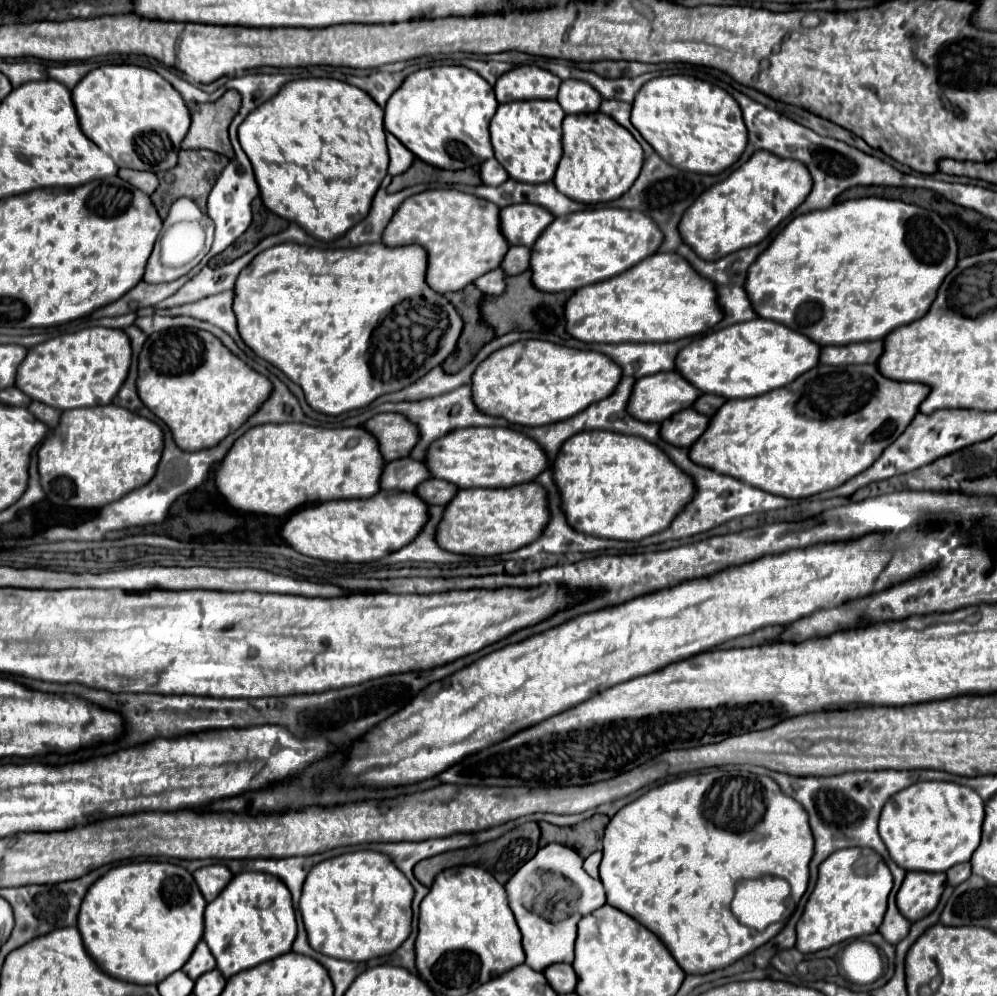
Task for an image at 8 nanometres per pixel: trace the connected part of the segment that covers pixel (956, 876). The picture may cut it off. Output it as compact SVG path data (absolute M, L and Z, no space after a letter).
M962 862L962 864L958 864L958 866L952 866L948 872L946 872L946 876L948 876L948 884L950 886L958 886L958 884L962 884L966 878L970 878L970 862Z

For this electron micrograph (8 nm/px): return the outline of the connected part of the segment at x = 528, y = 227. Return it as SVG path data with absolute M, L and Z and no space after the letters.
M514 204L500 210L502 218L502 234L508 238L512 246L534 246L534 242L540 238L540 234L554 222L554 216L534 204Z

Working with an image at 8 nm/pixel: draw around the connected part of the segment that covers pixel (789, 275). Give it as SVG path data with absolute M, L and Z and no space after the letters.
M858 198L858 200L846 200L840 204L834 204L834 206L824 208L824 210L814 210L814 212L802 214L802 216L796 216L792 222L788 222L788 226L776 236L776 240L772 240L772 244L750 266L748 278L746 278L746 292L748 292L750 302L752 302L752 306L760 318L774 320L774 322L780 322L788 328L794 328L794 330L806 334L808 338L812 338L820 346L842 346L842 344L866 342L866 340L874 340L874 338L882 340L894 328L898 328L902 324L910 324L928 312L928 308L932 306L932 302L936 298L936 292L938 292L942 280L956 266L956 258L958 258L956 236L954 236L952 228L942 220L942 216L938 216L936 212L914 206L914 204L906 204L900 200Z

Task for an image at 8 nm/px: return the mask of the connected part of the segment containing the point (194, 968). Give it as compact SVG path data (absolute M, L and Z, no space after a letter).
M204 940L198 942L198 946L196 946L196 950L192 952L190 960L182 966L182 970L184 970L192 980L200 978L204 972L210 972L210 970L214 970L214 968L216 968L216 960L214 960L214 956L212 956L212 952L208 950L208 946L206 946Z

